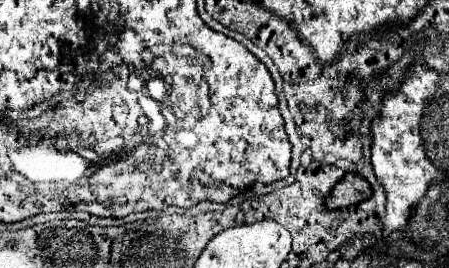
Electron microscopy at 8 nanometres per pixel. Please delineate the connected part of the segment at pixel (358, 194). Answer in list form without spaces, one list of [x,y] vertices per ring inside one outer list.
[[[356,169],[352,175],[344,175],[342,181],[334,185],[330,195],[326,197],[326,209],[350,207],[370,197],[372,197],[372,187]]]

